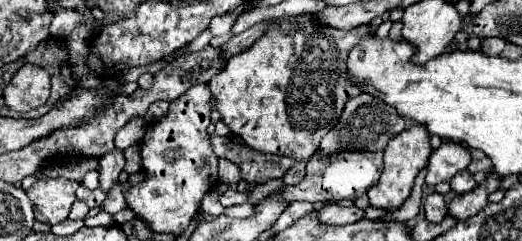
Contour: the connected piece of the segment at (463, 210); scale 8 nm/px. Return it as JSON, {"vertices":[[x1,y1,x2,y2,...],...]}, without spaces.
{"vertices":[[493,171,487,173,487,179,481,185,477,185,471,193,453,197,453,201,449,203,449,215,457,221,465,221,467,217,473,217,477,211,481,211,489,203,487,195,497,191,499,183,501,183,501,179,497,179,497,175]]}

